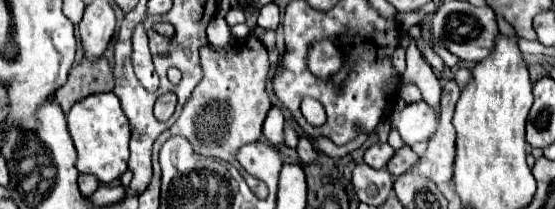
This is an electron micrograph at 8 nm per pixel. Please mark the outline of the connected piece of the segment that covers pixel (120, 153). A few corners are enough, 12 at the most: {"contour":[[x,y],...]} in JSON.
{"contour":[[114,93],[66,115],[76,169],[112,183],[128,169],[130,127]]}

